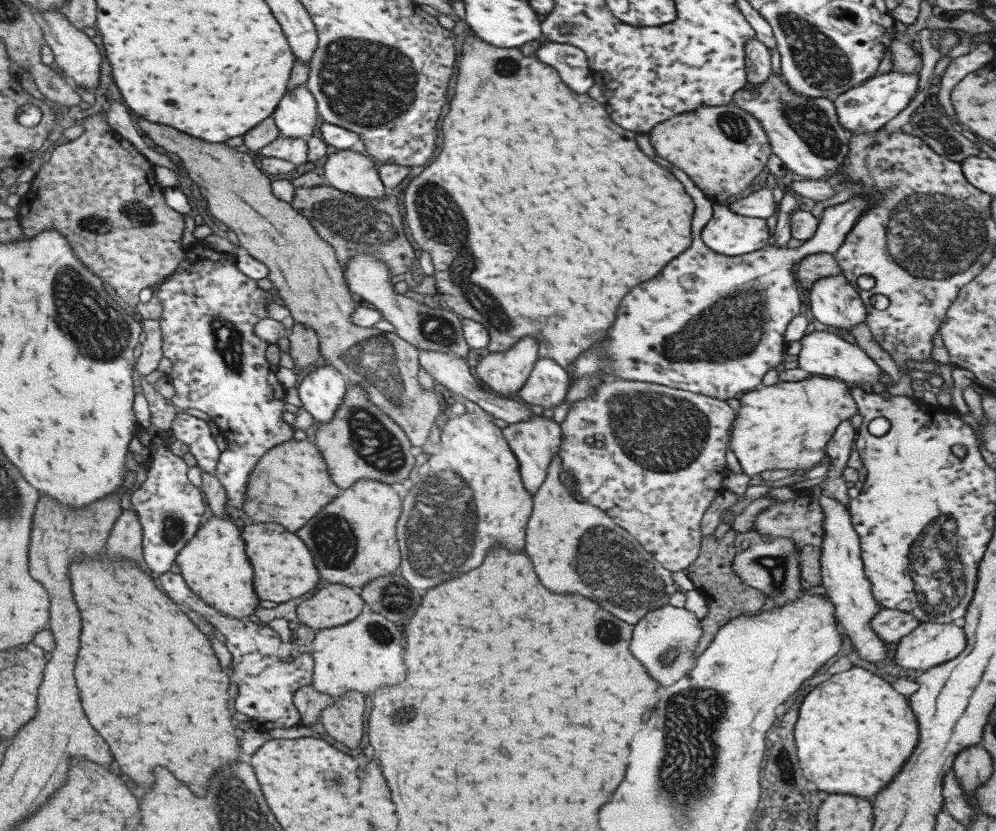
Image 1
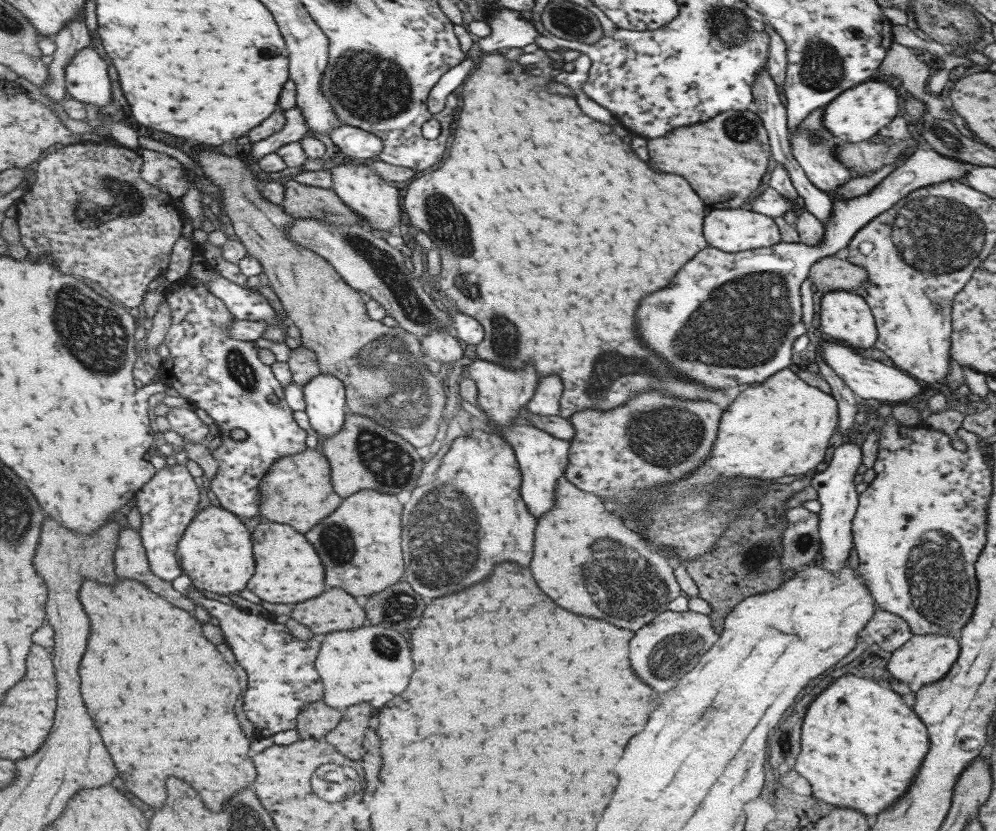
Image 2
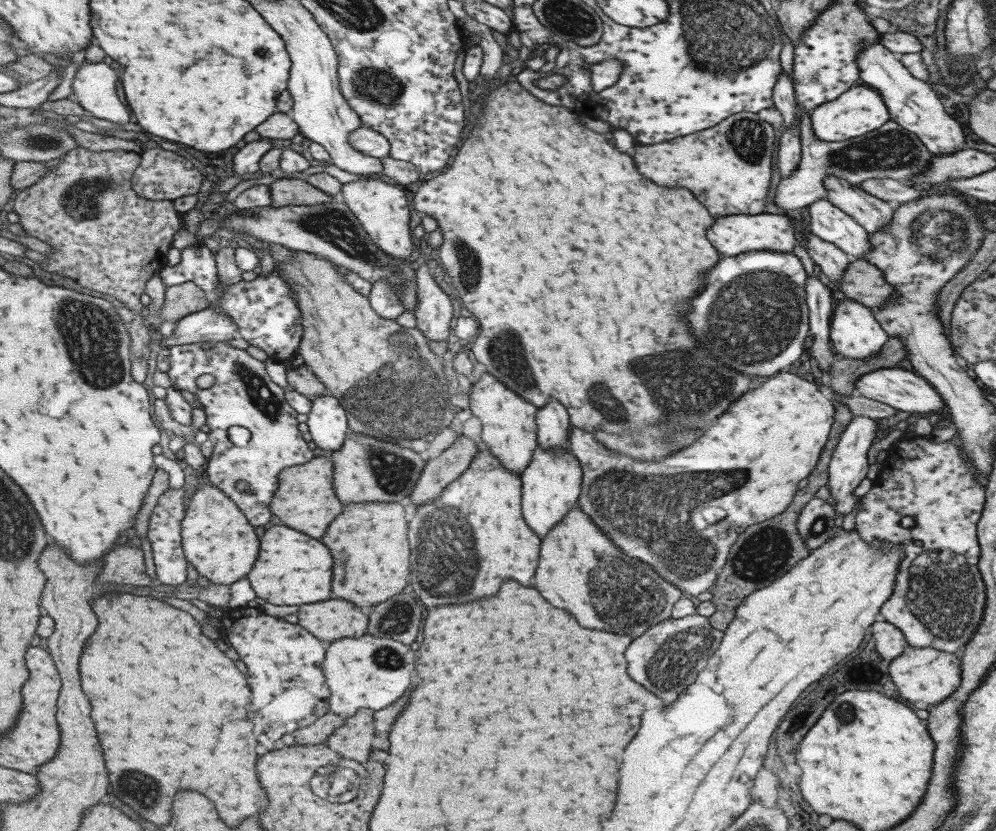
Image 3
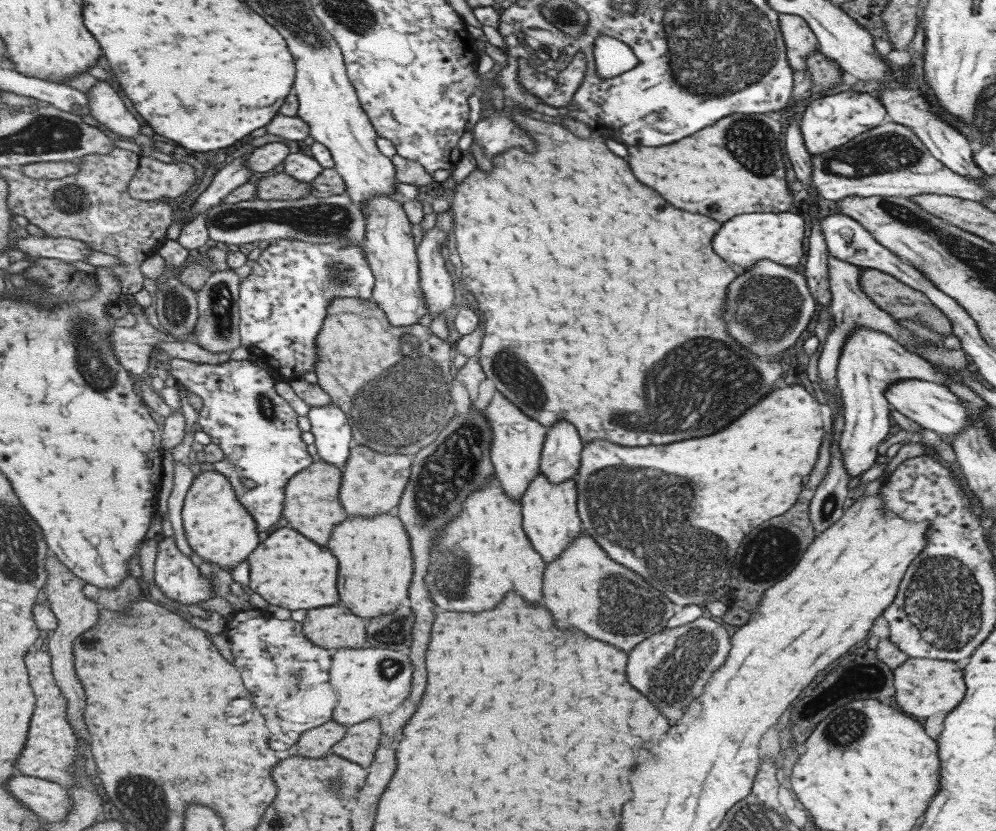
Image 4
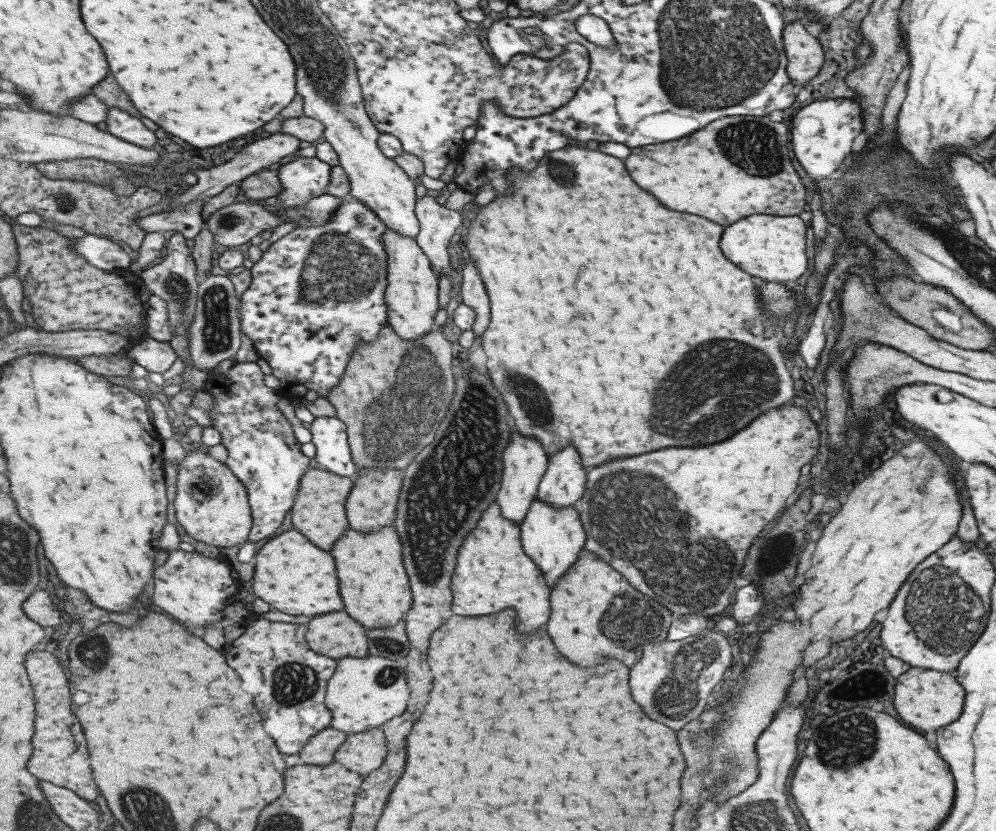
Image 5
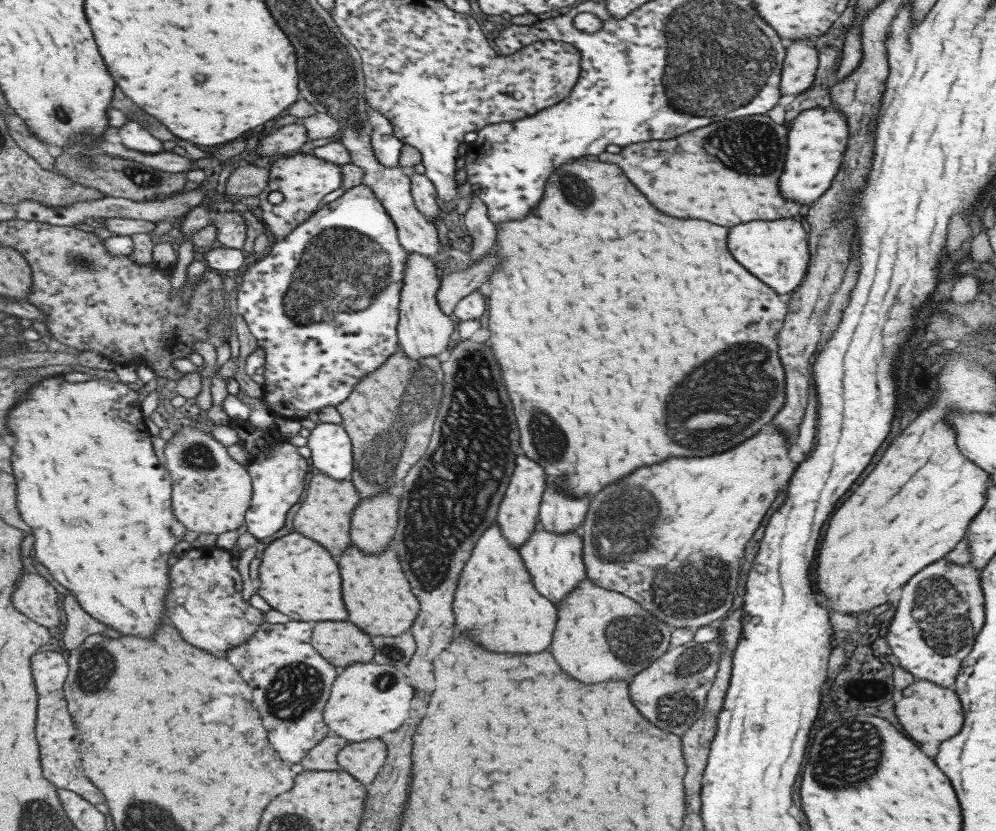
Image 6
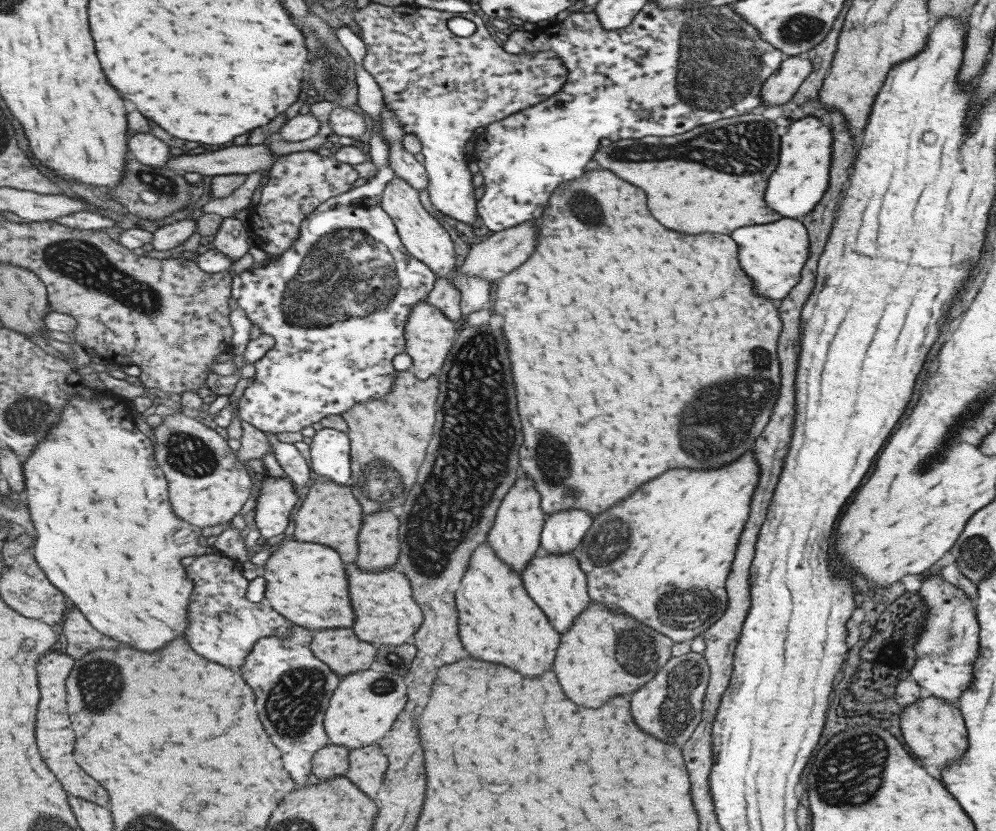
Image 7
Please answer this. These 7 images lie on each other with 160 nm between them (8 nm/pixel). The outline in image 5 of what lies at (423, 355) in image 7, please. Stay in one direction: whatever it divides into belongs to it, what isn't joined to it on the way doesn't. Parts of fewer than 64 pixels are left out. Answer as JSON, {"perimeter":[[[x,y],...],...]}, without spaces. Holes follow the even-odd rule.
{"perimeter":[[[387,228],[382,243],[388,254],[388,322],[405,340],[421,338],[437,328],[435,316],[439,312],[439,274],[434,271],[429,257],[416,239]]]}

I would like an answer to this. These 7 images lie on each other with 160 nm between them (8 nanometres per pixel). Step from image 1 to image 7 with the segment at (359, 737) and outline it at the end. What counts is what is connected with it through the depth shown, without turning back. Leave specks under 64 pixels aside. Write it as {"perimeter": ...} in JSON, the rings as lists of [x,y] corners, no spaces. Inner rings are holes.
{"perimeter":[[[380,743],[351,750],[350,767],[346,774],[363,792],[374,799],[381,790],[382,784],[386,782],[389,766],[388,756],[385,756],[381,750]]]}

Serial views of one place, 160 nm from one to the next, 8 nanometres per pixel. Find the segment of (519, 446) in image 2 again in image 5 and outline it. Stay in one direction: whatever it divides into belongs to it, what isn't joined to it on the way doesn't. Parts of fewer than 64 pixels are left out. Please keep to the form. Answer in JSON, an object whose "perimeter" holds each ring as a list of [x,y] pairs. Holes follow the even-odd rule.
{"perimeter":[[[535,497],[518,527],[523,552],[540,568],[545,582],[551,588],[567,567],[577,560],[578,552],[584,548],[586,534],[578,512],[572,506],[552,507]]]}

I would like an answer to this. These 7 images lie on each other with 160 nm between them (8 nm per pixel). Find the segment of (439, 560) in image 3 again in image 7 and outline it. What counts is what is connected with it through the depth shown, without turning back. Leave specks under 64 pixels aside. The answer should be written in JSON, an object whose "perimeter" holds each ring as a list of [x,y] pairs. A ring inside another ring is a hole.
{"perimeter":[[[479,544],[475,556],[471,556],[471,568],[467,568],[463,588],[455,596],[459,602],[459,636],[463,636],[463,648],[477,660],[507,664],[507,668],[523,676],[539,676],[551,668],[559,634],[525,592],[521,577],[499,560],[489,544]]]}

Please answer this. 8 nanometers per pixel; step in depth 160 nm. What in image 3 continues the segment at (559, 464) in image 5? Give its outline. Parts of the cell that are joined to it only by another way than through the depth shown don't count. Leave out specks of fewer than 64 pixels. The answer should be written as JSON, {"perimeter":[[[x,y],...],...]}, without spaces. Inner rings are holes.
{"perimeter":[[[549,397],[546,405],[535,411],[536,442],[544,449],[568,448],[568,429],[570,426],[565,407]]]}

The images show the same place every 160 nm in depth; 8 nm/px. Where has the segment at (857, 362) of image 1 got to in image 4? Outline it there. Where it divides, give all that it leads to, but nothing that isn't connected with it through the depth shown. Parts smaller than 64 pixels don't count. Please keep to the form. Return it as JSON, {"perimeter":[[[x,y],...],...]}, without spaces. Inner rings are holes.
{"perimeter":[[[897,380],[885,388],[883,396],[891,408],[900,412],[908,420],[919,427],[936,432],[951,442],[954,436],[965,427],[971,426],[969,414],[966,414],[960,398],[949,392],[943,385],[937,385],[923,380]]]}

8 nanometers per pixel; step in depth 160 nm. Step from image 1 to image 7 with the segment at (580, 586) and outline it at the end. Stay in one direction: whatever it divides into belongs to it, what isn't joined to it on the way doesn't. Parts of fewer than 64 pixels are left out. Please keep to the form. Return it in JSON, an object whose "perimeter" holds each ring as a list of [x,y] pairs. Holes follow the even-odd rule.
{"perimeter":[[[594,600],[573,619],[569,628],[558,635],[559,642],[557,645],[557,654],[553,660],[553,672],[557,676],[557,682],[561,684],[563,694],[585,708],[599,708],[601,702],[605,702],[611,696],[617,694],[629,694],[642,687],[656,672],[671,658],[670,648],[672,640],[661,634],[647,628],[647,625],[641,624],[633,617],[627,618],[627,615],[610,611],[601,603]]]}

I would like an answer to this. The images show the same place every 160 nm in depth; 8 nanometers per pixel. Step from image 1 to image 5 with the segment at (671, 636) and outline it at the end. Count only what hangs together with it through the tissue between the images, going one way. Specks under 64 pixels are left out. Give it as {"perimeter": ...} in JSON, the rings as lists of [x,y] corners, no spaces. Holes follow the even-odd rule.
{"perimeter":[[[708,628],[701,635],[687,636],[681,640],[662,640],[658,643],[643,645],[639,660],[629,667],[629,690],[633,700],[643,708],[651,720],[669,726],[671,730],[679,730],[687,726],[689,721],[696,719],[704,710],[709,694],[713,692],[715,684],[723,678],[723,672],[732,664],[731,646],[727,643],[725,635],[711,632]]]}

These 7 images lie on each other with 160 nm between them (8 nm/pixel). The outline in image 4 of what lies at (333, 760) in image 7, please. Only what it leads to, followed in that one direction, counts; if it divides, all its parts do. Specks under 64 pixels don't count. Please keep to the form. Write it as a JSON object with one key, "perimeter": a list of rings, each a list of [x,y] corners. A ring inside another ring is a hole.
{"perimeter":[[[332,718],[329,722],[304,732],[298,742],[297,754],[307,758],[323,758],[345,738],[348,727]]]}

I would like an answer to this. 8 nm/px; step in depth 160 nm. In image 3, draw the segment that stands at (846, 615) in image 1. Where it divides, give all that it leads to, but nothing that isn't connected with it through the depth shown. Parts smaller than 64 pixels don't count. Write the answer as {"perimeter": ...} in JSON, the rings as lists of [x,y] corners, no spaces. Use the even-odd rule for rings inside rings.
{"perimeter":[[[851,416],[849,424],[847,424],[837,444],[834,446],[828,462],[826,485],[833,502],[835,502],[835,505],[832,507],[836,516],[849,514],[855,506],[857,499],[853,497],[853,491],[859,482],[865,478],[868,466],[867,450],[876,441],[878,423],[878,420],[869,419],[865,416]]]}

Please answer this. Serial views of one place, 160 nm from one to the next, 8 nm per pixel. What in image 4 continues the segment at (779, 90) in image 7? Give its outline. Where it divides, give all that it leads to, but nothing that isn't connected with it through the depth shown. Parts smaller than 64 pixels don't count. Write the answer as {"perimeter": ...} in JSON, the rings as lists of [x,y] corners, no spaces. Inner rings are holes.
{"perimeter":[[[779,13],[778,23],[789,66],[793,70],[805,70],[807,55],[818,48],[814,32],[799,16]]]}

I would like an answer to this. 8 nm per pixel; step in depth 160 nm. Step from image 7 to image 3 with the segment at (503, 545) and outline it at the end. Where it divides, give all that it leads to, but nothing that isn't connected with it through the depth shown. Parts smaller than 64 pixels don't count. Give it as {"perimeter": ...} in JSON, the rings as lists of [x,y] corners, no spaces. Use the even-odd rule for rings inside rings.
{"perimeter":[[[483,373],[469,389],[468,409],[481,425],[480,445],[495,455],[505,468],[520,476],[537,446],[536,408],[522,396],[511,392],[507,385],[501,384],[491,374]]]}

